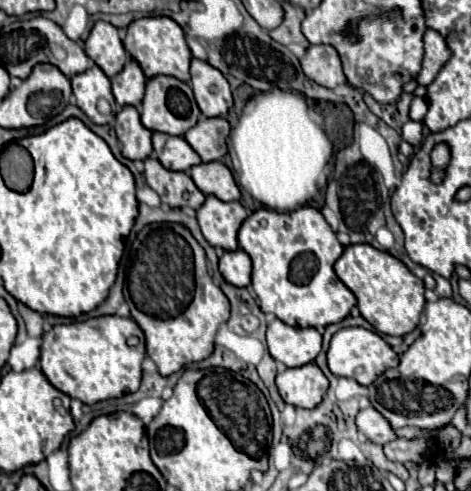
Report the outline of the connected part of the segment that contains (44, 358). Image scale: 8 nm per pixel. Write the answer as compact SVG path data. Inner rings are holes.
M118 314L96 316L84 322L52 326L42 334L40 368L60 392L94 404L116 398L126 392L136 392L142 378L142 358L146 356L144 332L132 318Z

